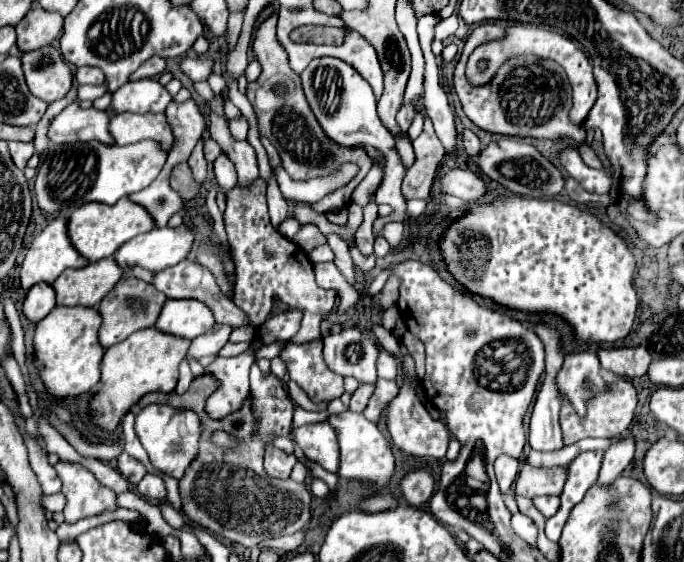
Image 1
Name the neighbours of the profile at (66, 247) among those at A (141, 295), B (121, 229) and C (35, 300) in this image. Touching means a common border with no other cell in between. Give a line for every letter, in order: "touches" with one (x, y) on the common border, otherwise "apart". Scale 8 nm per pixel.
A: apart
B: touches (71, 242)
C: touches (37, 283)

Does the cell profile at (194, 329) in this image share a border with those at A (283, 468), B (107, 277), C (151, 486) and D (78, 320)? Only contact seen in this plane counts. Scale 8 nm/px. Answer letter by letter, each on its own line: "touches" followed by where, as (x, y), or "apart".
A: apart
B: apart
C: apart
D: apart

